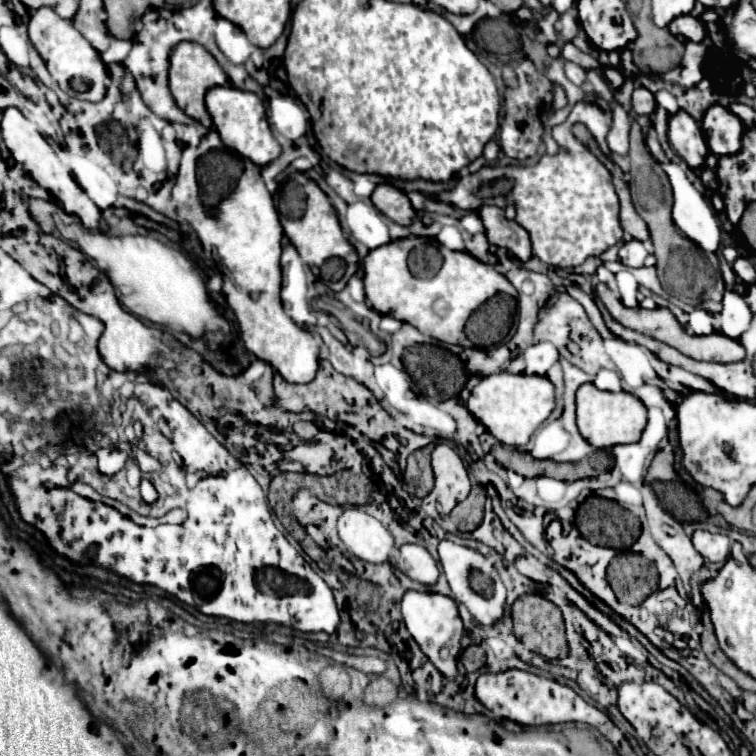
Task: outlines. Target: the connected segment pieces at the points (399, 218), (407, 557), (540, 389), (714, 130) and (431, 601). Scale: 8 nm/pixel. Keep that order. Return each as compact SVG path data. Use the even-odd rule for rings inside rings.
M392 184L376 186L370 200L386 218L394 220L400 226L410 226L416 218L416 212L414 212L408 196Z
M404 544L398 548L396 566L412 580L432 586L438 580L438 568L426 548L418 544Z
M498 372L482 378L466 402L468 410L486 426L486 430L508 446L528 444L534 430L550 416L556 406L554 386L546 376L528 376L528 374L508 374Z
M714 104L702 118L702 132L714 154L734 154L742 148L744 124L728 108Z
M408 590L401 600L402 621L412 634L412 638L418 642L422 652L430 658L430 662L448 678L452 680L456 676L456 664L460 654L460 638L464 634L462 620L458 614L458 606L452 598L438 594L438 592L416 592Z

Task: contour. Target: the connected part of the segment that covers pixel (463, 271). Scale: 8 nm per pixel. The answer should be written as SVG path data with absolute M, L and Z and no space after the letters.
M408 236L370 250L370 254L362 260L362 268L366 298L374 310L408 322L422 334L440 342L458 344L464 348L474 346L464 334L464 324L480 304L498 292L514 298L518 296L506 276L498 274L490 264L478 262L468 252L454 252L422 237Z

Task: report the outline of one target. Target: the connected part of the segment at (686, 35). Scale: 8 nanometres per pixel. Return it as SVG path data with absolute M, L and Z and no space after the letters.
M690 14L686 16L678 16L676 20L672 20L668 24L668 30L674 36L680 36L684 40L692 40L692 42L702 42L706 38L706 28L702 24L700 18L694 18Z

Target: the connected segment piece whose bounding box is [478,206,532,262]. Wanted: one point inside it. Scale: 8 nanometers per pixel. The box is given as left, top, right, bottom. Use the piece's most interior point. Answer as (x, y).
(501, 232)

